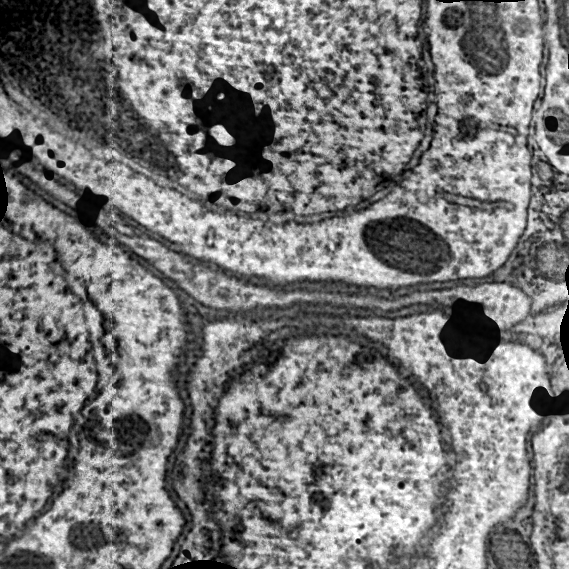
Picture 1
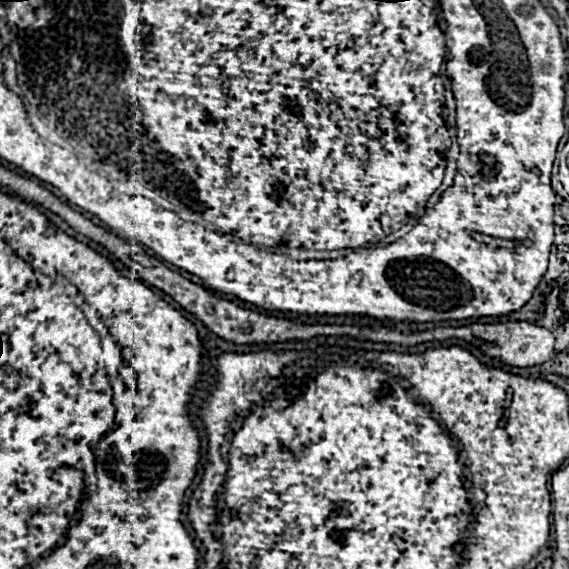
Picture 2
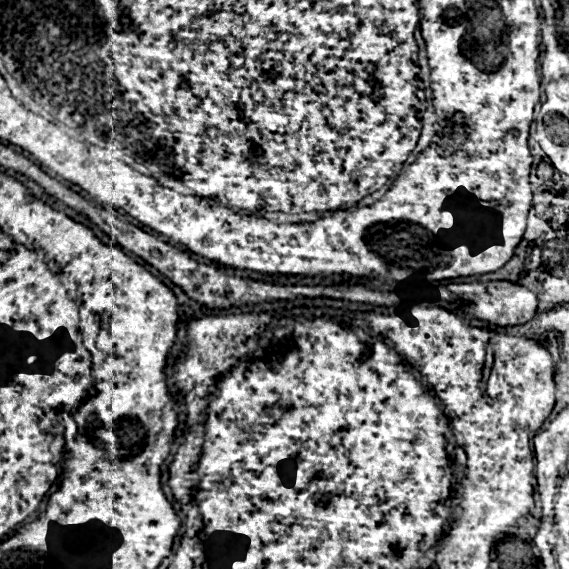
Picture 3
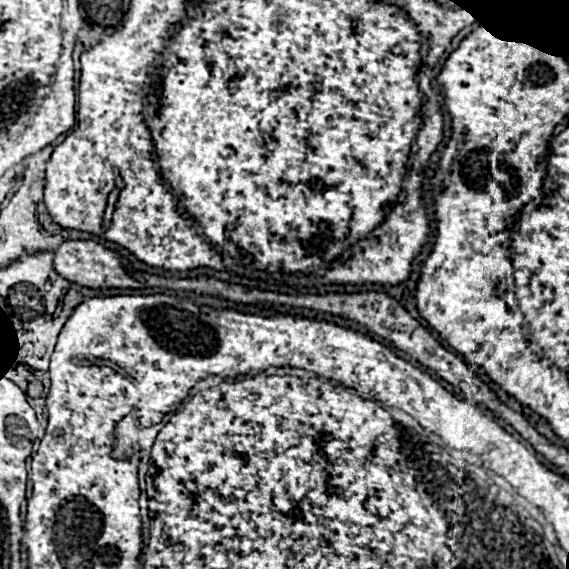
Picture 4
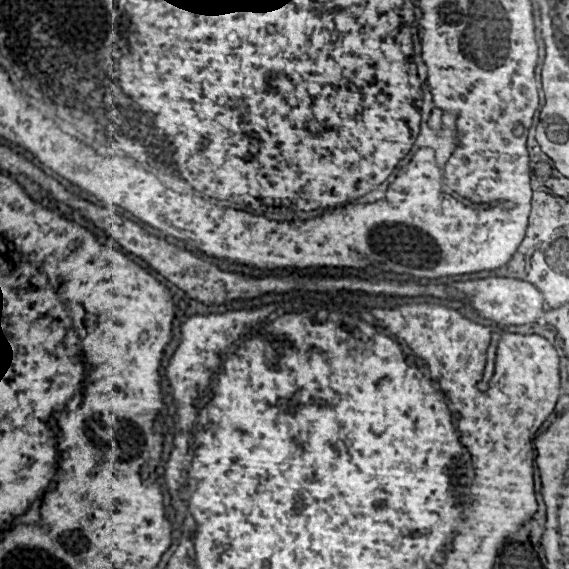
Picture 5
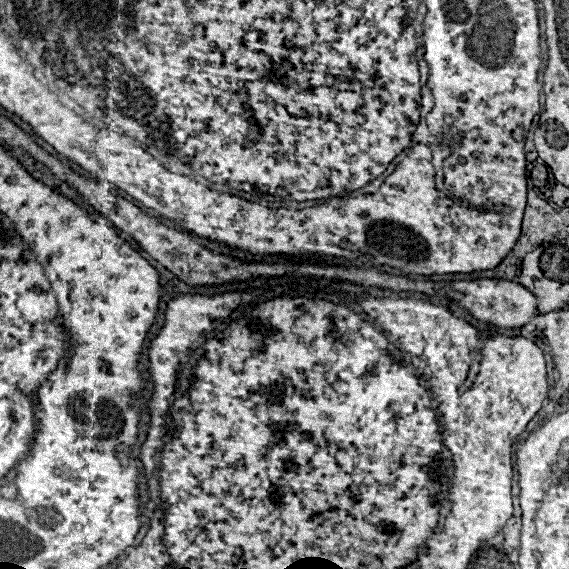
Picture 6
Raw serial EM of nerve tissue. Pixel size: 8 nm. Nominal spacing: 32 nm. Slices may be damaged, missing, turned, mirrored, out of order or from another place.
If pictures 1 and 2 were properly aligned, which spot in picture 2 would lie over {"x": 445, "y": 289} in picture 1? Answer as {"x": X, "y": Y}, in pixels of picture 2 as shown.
{"x": 466, "y": 327}

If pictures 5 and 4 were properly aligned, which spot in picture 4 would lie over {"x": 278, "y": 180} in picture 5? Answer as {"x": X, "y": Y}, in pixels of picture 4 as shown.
{"x": 299, "y": 410}

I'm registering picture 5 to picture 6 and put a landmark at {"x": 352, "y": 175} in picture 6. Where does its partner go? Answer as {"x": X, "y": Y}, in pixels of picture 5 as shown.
{"x": 356, "y": 182}

